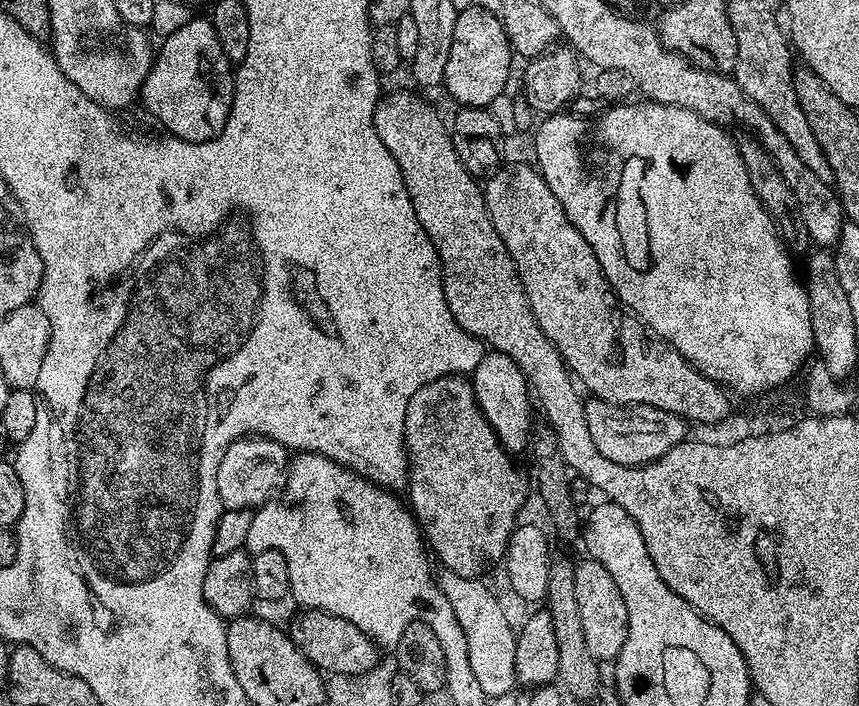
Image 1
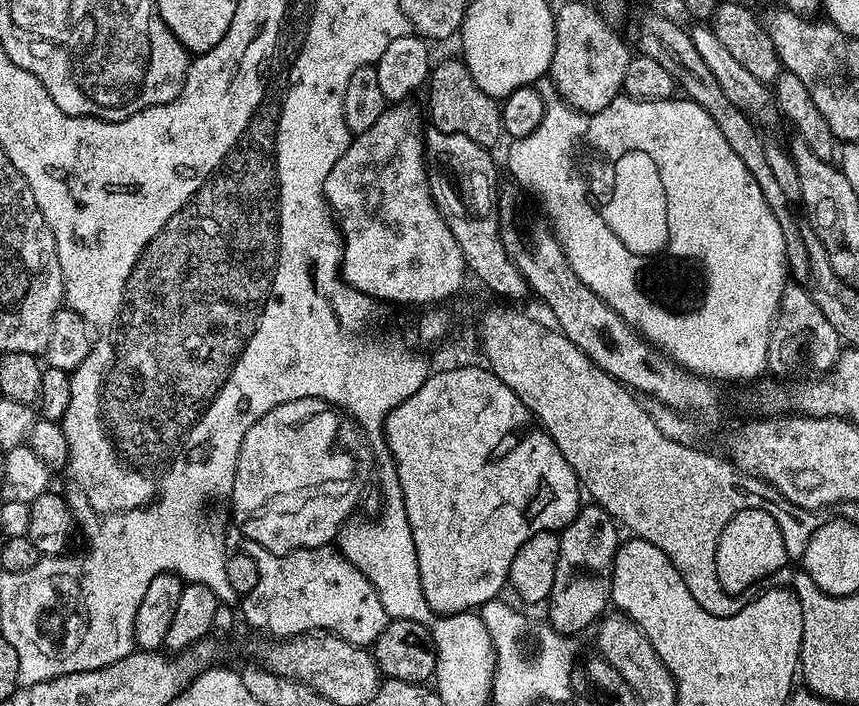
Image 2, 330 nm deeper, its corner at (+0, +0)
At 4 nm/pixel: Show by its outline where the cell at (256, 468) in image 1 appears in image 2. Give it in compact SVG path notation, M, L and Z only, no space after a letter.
M295 400L270 410L246 430L230 497L232 516L245 541L262 546L265 552L286 556L300 548L331 545L339 537L341 528L349 523L351 512L364 492L368 464L370 468L370 460L367 460L370 448L365 437L357 434L351 444L340 419L341 413L331 404L323 404L321 400Z

